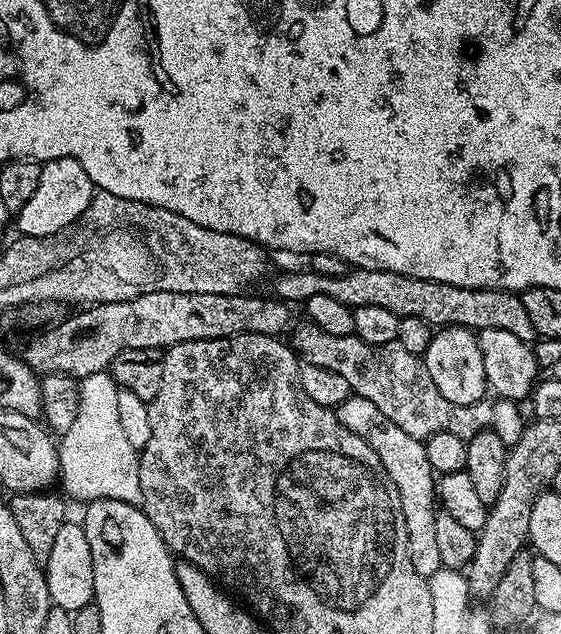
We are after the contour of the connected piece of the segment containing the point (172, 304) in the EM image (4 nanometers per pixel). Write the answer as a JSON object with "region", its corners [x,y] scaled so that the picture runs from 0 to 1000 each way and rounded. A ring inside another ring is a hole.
{"region":[[[257,462],[241,472],[223,472],[205,478],[169,478],[155,483],[141,497],[125,497],[119,503],[105,502],[93,514],[68,528],[41,554],[36,565],[70,593],[107,588],[125,591],[144,601],[164,588],[178,588],[194,580],[196,571],[209,560],[235,550],[282,554],[326,541],[328,538],[357,538],[358,535],[405,535],[415,528],[485,528],[503,532],[519,521],[519,486],[494,468],[472,472],[453,462],[422,465],[394,465],[392,462]]]}

